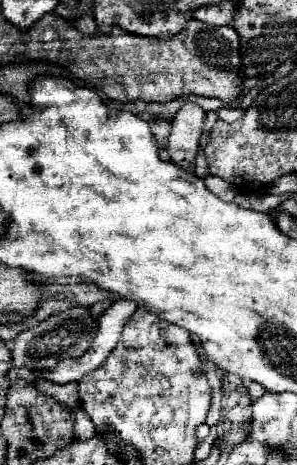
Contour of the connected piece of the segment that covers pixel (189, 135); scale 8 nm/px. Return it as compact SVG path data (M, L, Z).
M186 102L178 110L168 138L168 154L174 164L192 170L204 120L206 120L206 112L194 102Z

